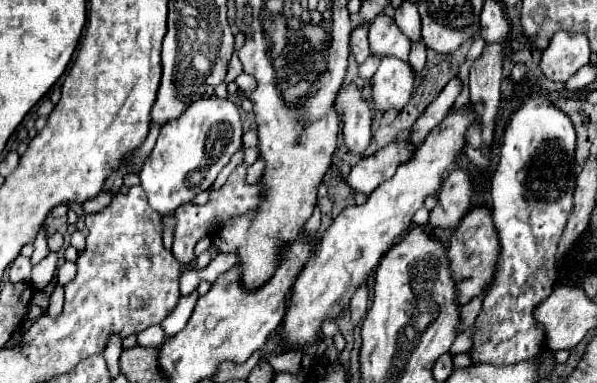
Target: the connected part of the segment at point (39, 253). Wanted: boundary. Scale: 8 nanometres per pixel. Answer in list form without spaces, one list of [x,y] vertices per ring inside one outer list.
[[[43,230],[37,234],[37,240],[33,242],[33,256],[31,256],[31,264],[39,264],[45,256],[49,254],[49,248],[47,248],[47,240],[45,240],[45,234]]]

